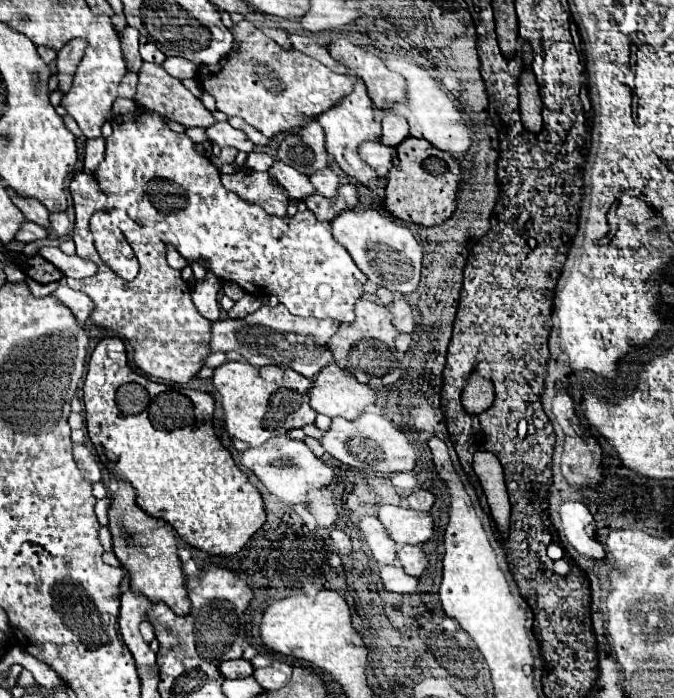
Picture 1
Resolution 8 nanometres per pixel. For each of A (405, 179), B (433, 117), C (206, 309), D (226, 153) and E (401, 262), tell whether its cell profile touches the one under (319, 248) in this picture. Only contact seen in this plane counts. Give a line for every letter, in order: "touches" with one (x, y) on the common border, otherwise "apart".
A: apart
B: apart
C: touches (211, 270)
D: touches (213, 164)
E: touches (348, 252)

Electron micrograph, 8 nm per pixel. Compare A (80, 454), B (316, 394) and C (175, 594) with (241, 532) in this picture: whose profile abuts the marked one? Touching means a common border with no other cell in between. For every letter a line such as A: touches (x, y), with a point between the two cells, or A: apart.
A: touches (97, 457)
B: apart
C: touches (148, 512)

